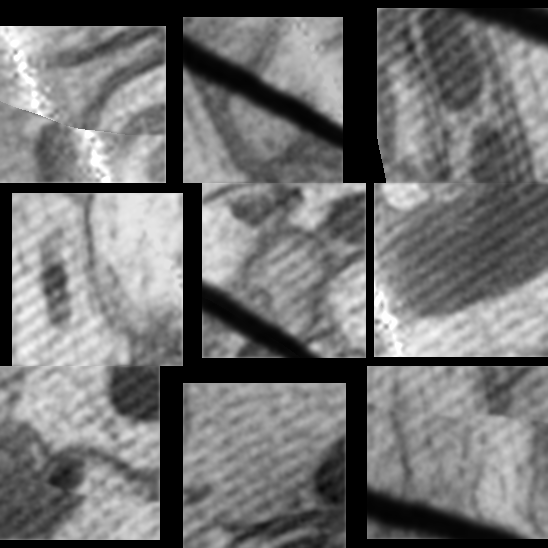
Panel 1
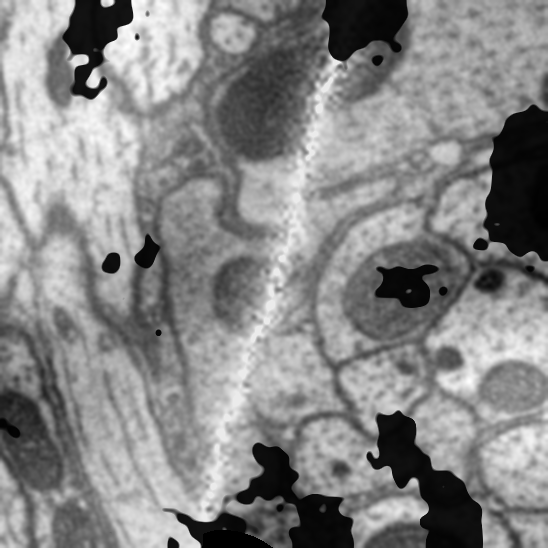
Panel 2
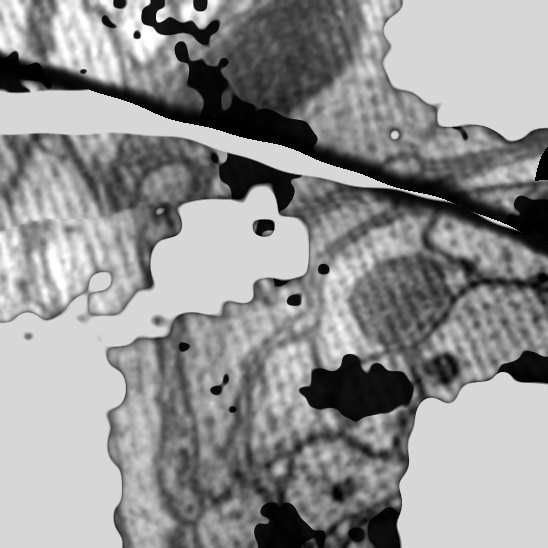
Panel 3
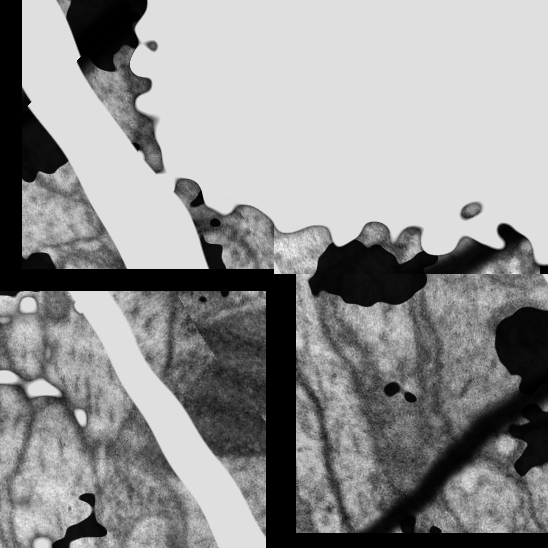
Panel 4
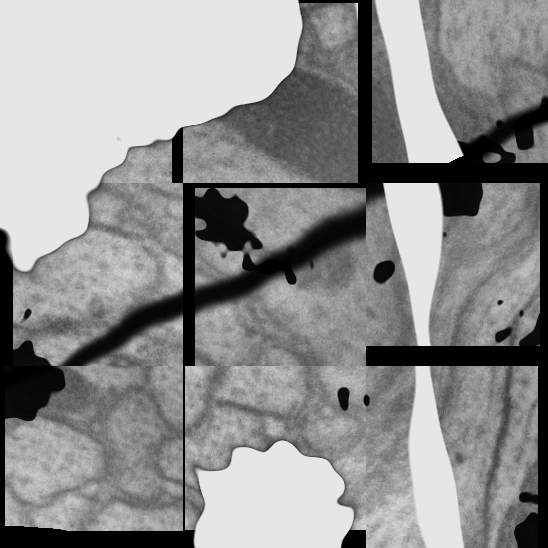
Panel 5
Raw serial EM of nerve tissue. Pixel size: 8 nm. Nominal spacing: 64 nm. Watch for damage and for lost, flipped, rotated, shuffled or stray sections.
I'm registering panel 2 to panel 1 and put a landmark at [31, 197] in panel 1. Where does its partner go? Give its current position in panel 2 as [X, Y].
[37, 3]

